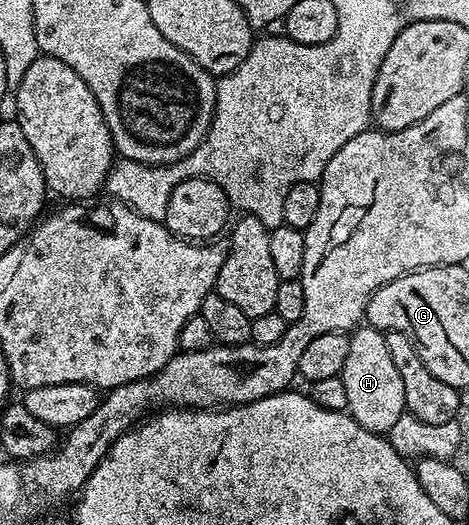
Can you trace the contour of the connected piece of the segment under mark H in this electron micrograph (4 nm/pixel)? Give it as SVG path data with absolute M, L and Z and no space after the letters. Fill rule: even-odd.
M366 324L350 331L349 353L341 377L345 384L346 413L350 414L357 424L361 424L361 428L387 436L393 424L396 424L406 411L407 405L405 384L401 384L401 375L393 365L393 355L389 353L384 331Z

